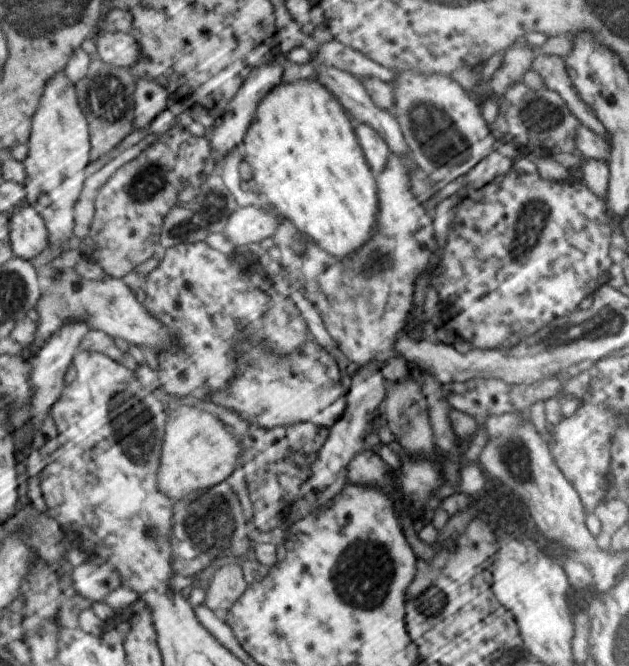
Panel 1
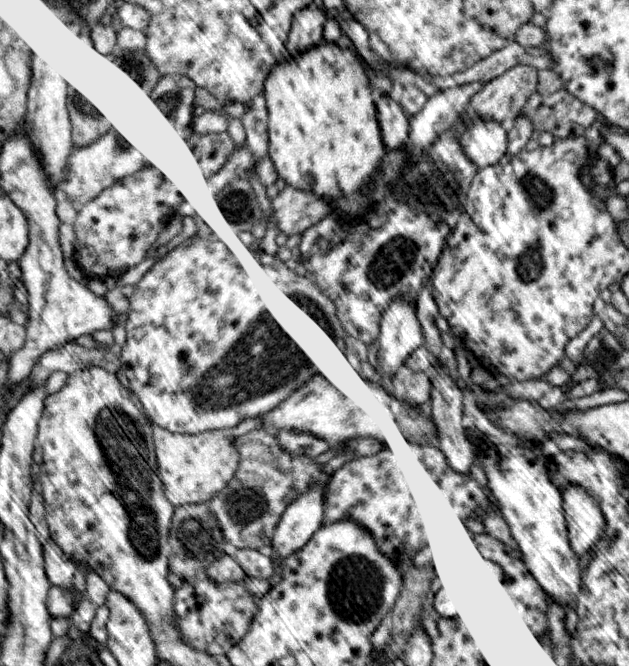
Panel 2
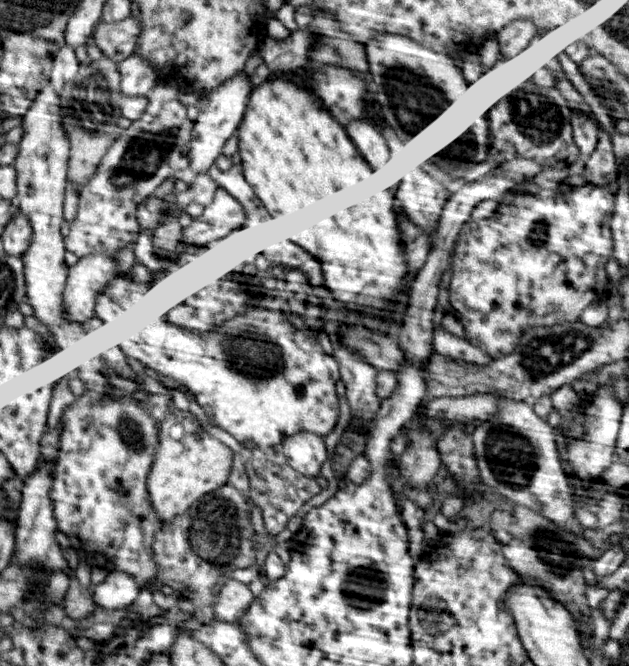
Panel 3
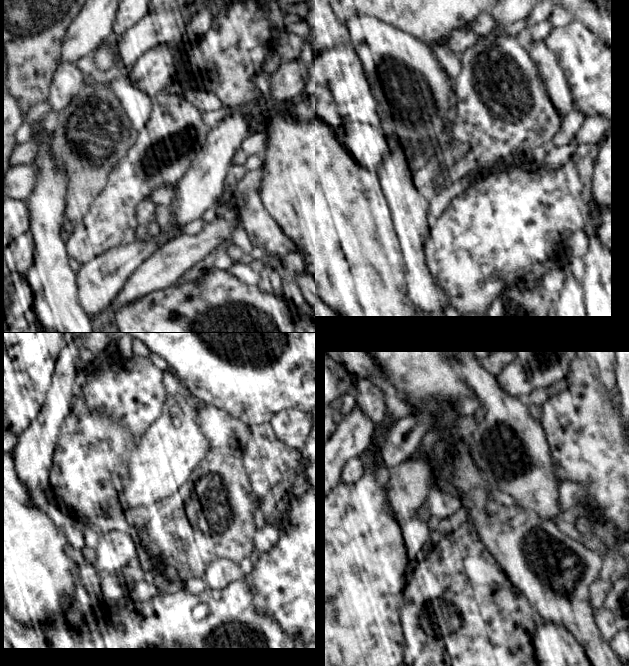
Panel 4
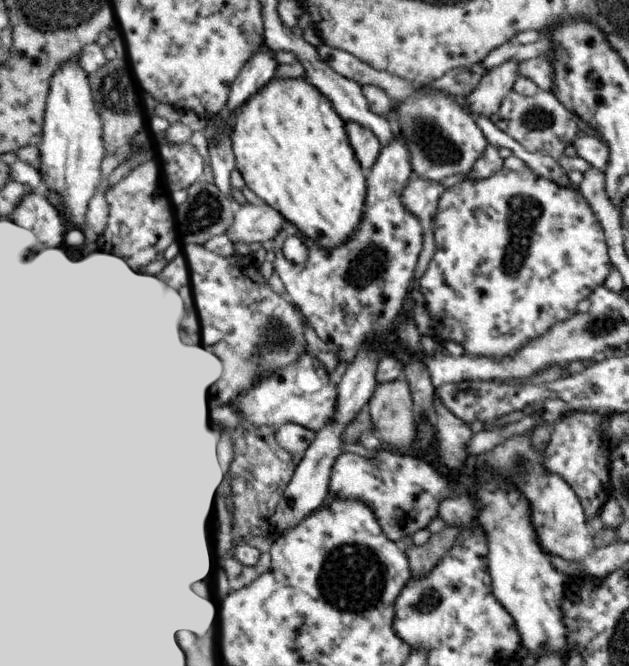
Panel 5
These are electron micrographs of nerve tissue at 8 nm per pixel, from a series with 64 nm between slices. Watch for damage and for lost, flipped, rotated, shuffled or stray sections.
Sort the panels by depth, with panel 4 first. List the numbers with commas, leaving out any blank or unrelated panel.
4, 3, 1, 5, 2

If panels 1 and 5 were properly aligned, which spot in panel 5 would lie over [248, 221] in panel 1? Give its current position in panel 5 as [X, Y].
[237, 223]

